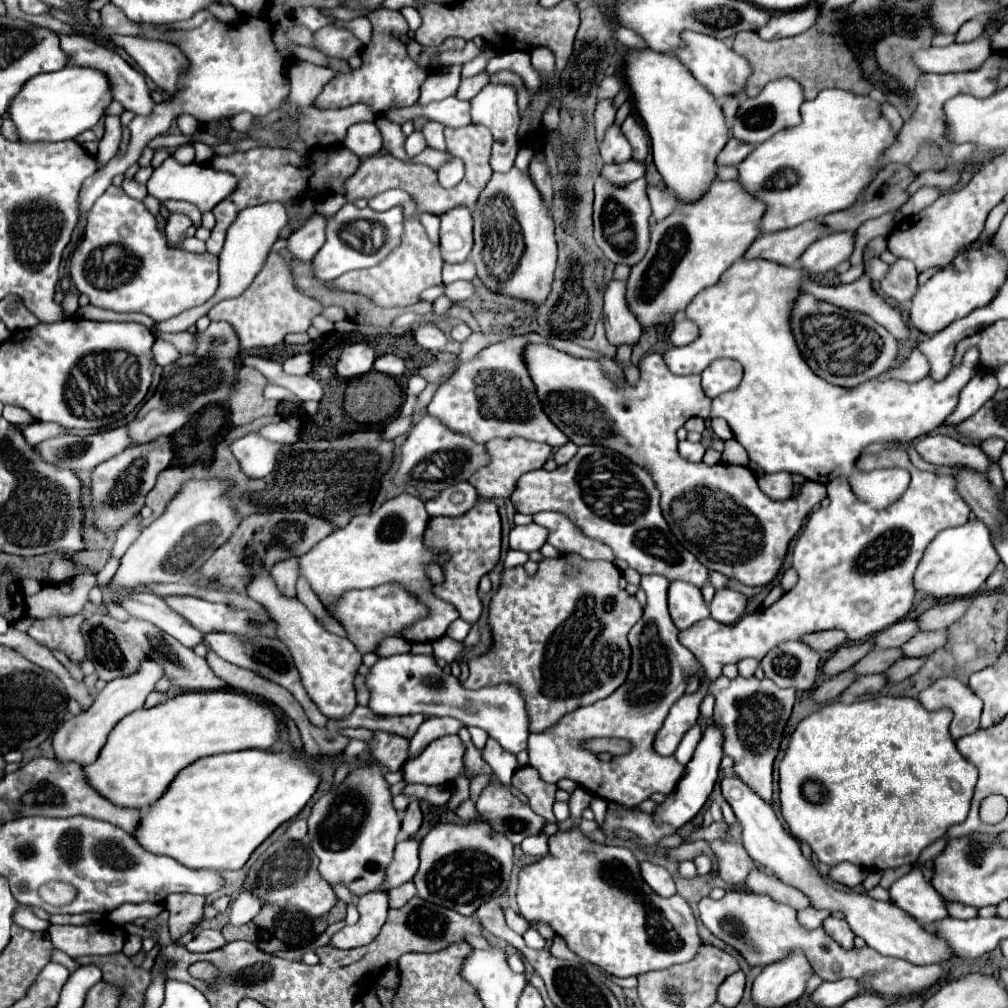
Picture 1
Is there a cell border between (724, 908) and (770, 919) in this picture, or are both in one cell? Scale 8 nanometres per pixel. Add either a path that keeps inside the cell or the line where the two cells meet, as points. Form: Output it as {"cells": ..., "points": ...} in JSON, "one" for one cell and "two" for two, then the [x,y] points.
{"cells":"one","points":[[747,911]]}

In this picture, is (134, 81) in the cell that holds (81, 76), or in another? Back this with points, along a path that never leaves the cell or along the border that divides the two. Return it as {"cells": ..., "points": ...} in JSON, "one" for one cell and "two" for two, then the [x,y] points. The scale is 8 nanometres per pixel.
{"cells":"two","points":[[68,64],[75,67],[97,68],[97,71],[103,72],[110,83],[110,90],[114,100]]}

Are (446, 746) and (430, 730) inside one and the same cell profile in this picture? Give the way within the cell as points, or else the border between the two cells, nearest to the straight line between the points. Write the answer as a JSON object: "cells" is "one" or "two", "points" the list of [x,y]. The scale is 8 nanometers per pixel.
{"cells":"two","points":[[417,756],[420,755],[420,752],[423,752],[429,746],[429,743],[435,741],[435,739],[440,739],[445,735],[457,735]]}

